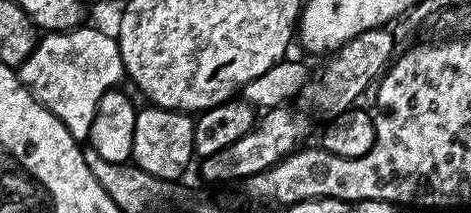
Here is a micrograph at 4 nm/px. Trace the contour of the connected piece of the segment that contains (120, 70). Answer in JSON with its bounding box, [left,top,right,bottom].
[18,25,125,141]

